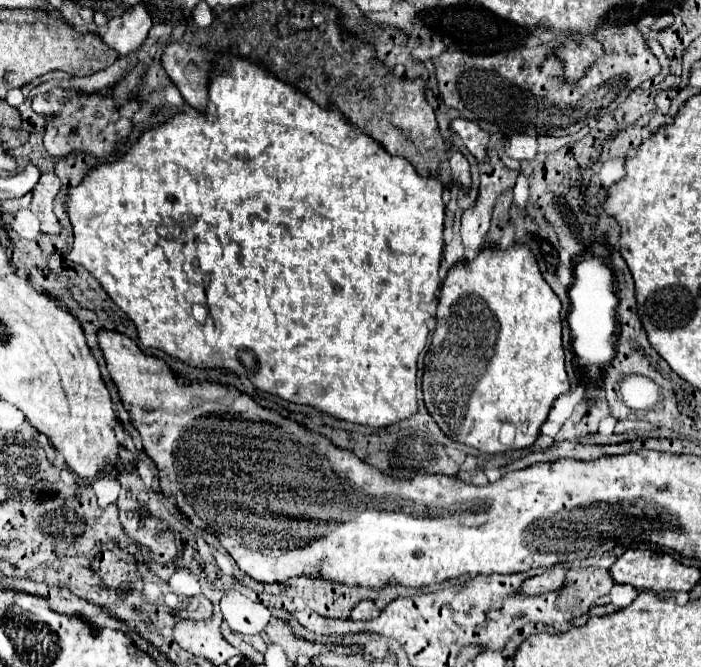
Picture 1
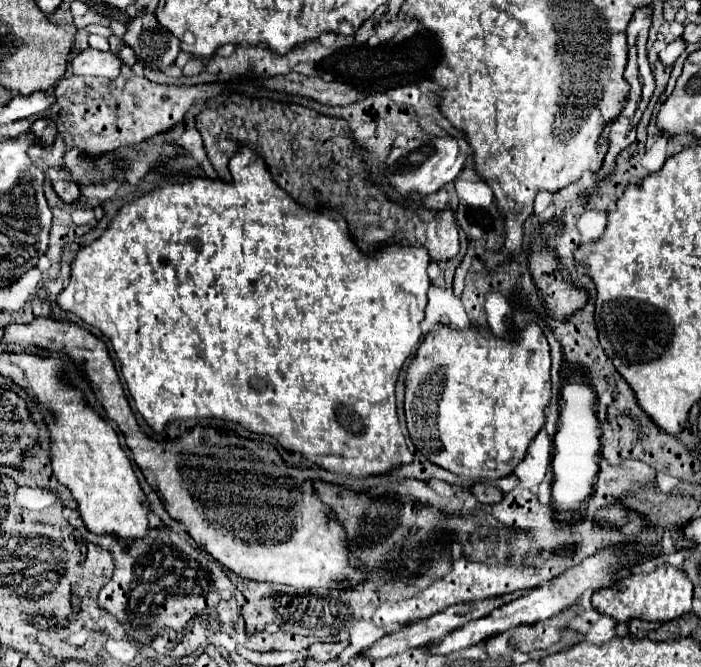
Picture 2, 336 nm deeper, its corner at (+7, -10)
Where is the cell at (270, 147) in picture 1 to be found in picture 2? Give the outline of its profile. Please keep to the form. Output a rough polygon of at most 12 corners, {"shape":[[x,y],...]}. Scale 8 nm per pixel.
{"shape":[[256,150],[76,252],[136,410],[412,462],[426,248]]}

